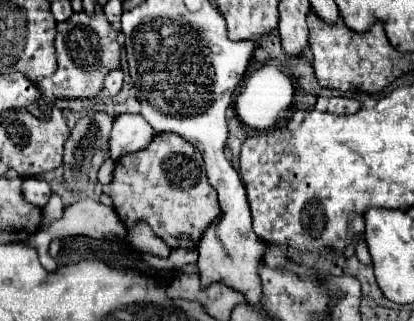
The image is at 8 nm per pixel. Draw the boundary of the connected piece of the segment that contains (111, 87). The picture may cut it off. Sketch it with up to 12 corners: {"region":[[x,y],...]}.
{"region":[[121,70],[109,72],[105,78],[105,92],[117,96],[123,86]]}

